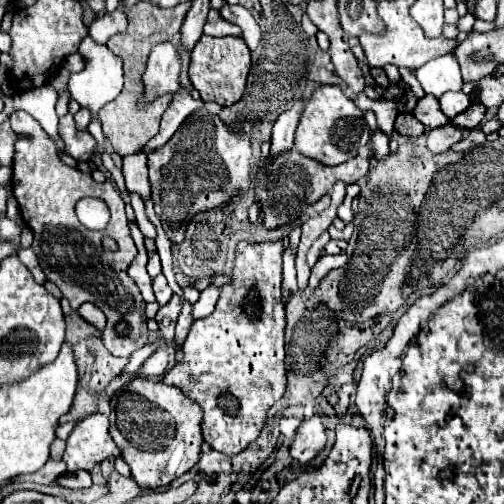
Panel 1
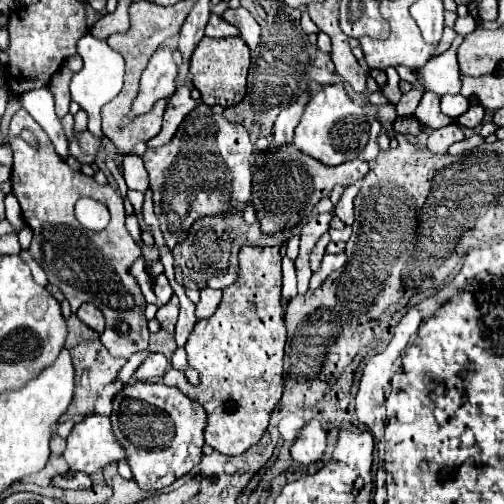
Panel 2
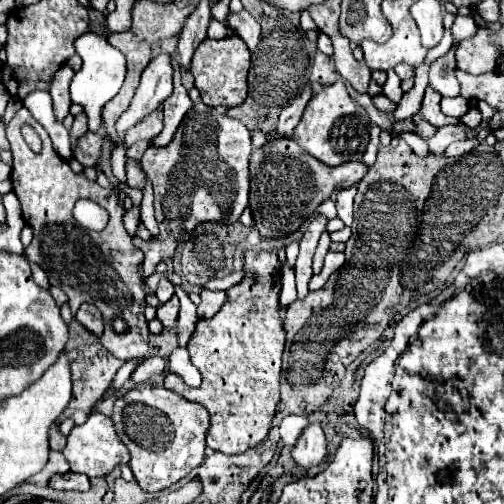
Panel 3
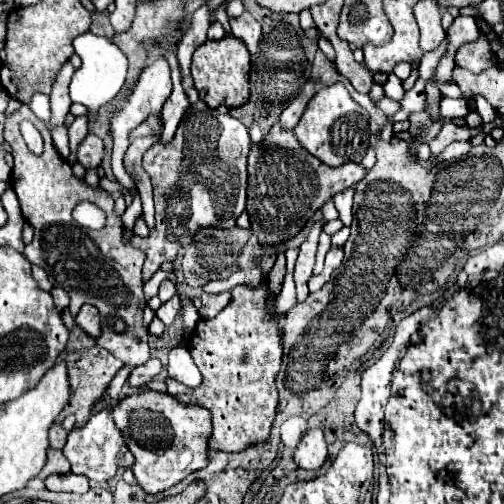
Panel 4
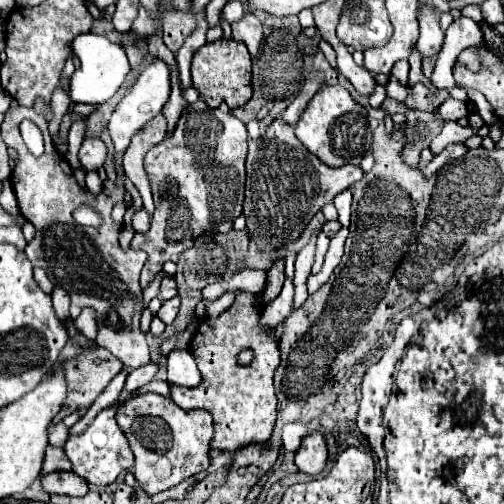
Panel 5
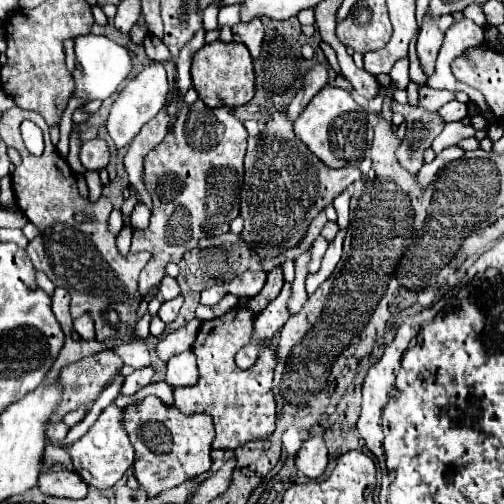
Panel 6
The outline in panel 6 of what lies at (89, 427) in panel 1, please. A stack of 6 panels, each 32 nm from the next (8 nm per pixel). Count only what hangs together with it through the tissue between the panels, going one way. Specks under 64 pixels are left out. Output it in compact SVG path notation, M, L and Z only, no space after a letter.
M110 404L94 422L94 426L76 442L66 446L72 462L74 462L74 472L84 478L86 484L96 486L96 488L112 488L124 472L134 464L134 448L128 440L128 434L122 426L122 408L116 404Z

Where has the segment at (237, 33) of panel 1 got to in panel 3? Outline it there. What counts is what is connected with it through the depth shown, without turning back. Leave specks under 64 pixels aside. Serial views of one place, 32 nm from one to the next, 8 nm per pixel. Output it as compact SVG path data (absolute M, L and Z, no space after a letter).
M214 17L211 18L207 29L208 38L222 39L232 35L235 35L235 32L228 25L219 22Z

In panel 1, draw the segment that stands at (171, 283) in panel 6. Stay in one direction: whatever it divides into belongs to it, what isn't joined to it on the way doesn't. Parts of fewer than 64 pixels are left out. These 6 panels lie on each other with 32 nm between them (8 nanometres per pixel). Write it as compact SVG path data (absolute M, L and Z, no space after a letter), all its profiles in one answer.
M158 274L158 276L156 276L154 280L152 280L152 286L154 286L154 294L156 294L156 302L158 302L160 306L168 304L168 300L172 298L172 290L170 290L170 286L168 286L168 282L166 282L164 274Z

